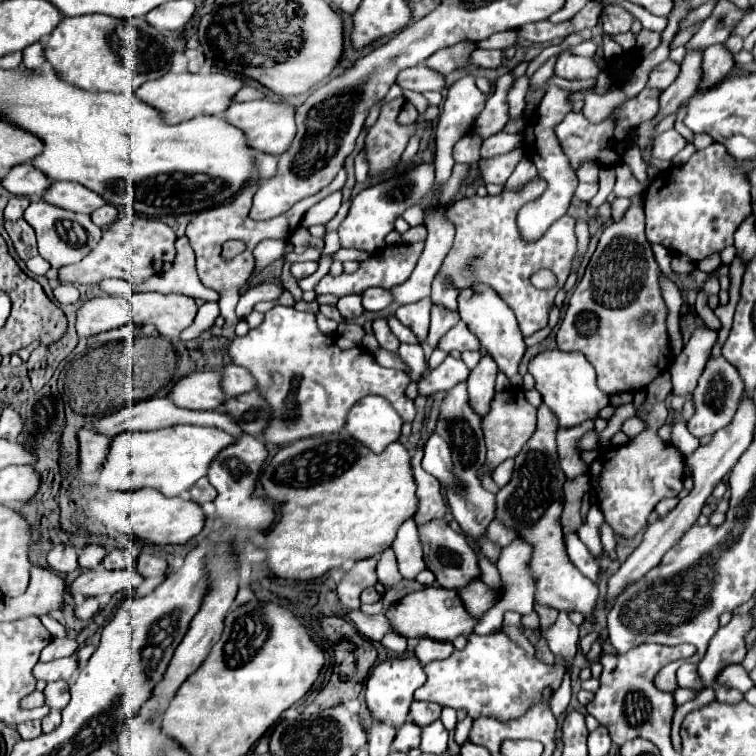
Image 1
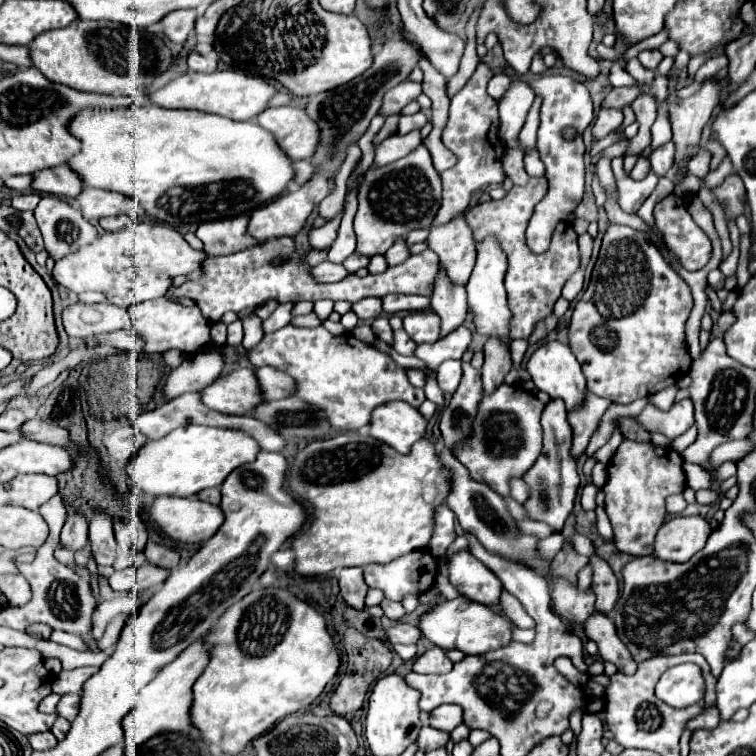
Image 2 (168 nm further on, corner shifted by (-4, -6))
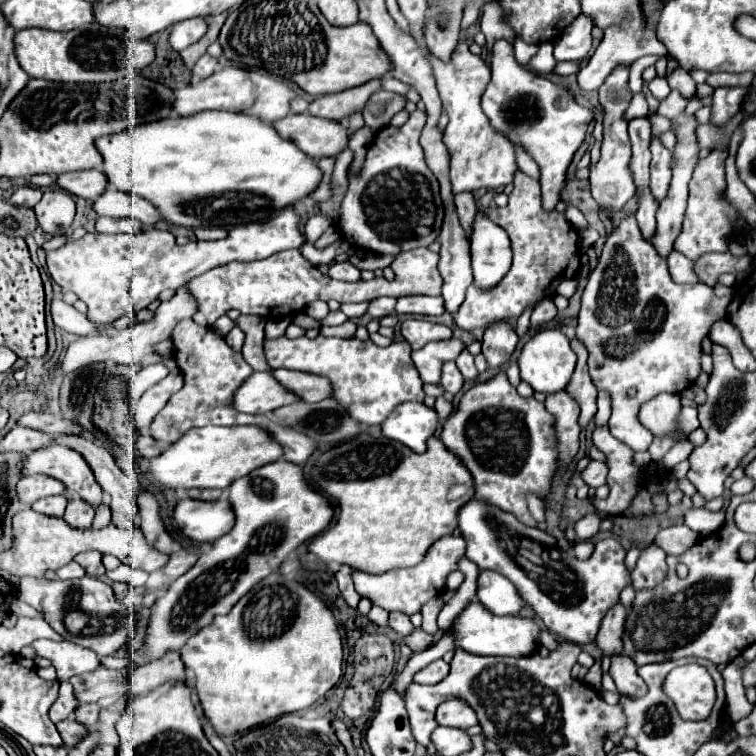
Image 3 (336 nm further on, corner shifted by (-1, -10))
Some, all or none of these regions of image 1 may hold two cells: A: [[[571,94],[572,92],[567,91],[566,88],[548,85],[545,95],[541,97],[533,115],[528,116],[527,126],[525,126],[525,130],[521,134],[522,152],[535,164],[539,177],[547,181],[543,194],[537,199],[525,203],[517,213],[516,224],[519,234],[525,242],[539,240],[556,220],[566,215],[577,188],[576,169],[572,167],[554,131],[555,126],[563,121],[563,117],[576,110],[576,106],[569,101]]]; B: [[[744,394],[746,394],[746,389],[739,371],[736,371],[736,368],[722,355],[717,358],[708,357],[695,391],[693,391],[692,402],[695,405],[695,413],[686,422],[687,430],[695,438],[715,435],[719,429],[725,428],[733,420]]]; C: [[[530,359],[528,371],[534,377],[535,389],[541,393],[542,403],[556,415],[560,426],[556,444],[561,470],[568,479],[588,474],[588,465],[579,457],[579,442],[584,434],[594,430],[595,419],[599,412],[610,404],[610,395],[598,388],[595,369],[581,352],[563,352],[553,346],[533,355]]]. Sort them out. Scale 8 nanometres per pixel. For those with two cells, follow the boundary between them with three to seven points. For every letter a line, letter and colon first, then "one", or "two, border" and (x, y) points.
A: one
B: one
C: two, border (594, 419), (589, 418), (576, 426), (560, 427)

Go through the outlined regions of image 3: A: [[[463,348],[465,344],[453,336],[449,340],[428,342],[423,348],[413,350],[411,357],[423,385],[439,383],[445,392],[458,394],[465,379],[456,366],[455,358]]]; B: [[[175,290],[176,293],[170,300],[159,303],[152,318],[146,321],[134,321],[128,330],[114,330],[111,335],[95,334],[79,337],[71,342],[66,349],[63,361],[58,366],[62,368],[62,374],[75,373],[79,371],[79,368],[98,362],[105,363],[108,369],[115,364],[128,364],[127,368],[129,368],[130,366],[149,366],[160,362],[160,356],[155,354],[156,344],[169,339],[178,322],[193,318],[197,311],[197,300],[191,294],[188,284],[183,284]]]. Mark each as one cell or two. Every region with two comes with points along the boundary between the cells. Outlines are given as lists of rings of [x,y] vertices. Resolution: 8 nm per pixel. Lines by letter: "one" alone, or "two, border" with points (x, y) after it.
A: two, border (454, 361), (449, 360), (441, 367), (440, 382)
B: one

